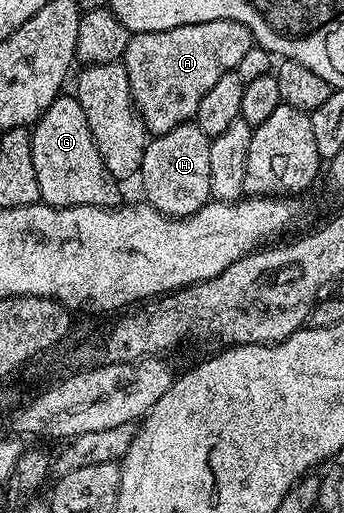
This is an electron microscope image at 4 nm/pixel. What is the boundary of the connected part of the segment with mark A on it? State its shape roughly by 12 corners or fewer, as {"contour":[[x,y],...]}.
{"contour":[[231,20],[130,37],[123,65],[150,135],[255,45]]}

